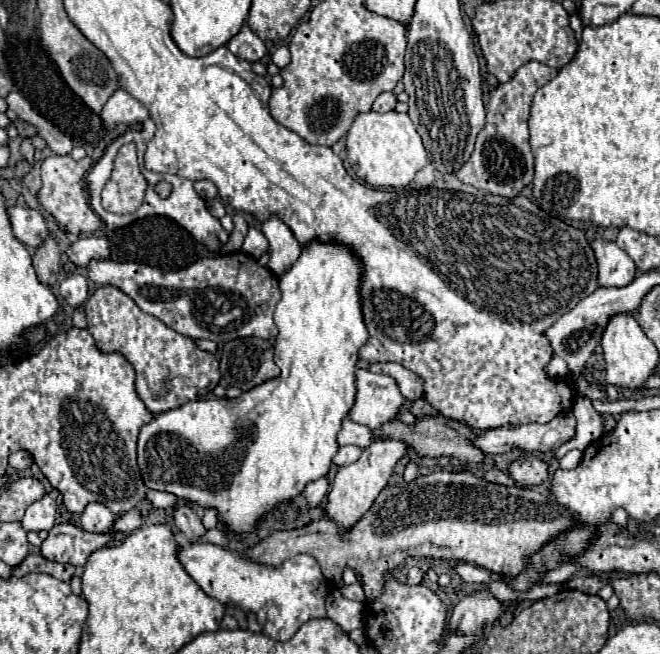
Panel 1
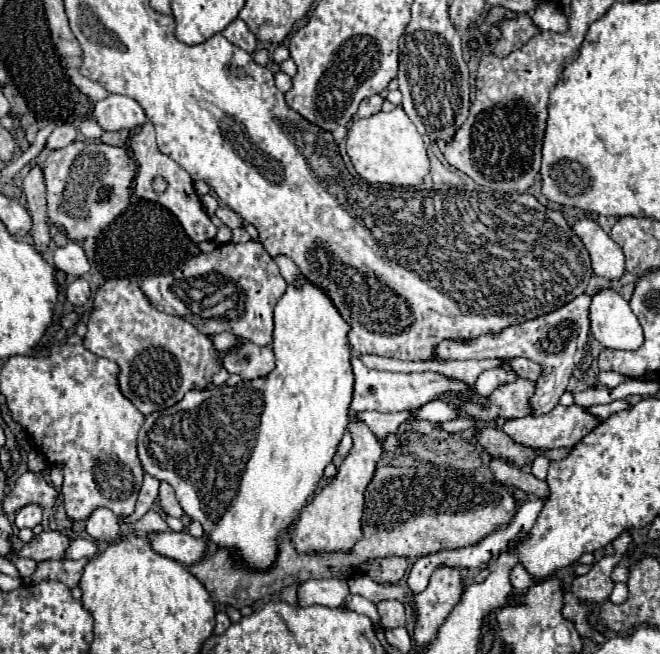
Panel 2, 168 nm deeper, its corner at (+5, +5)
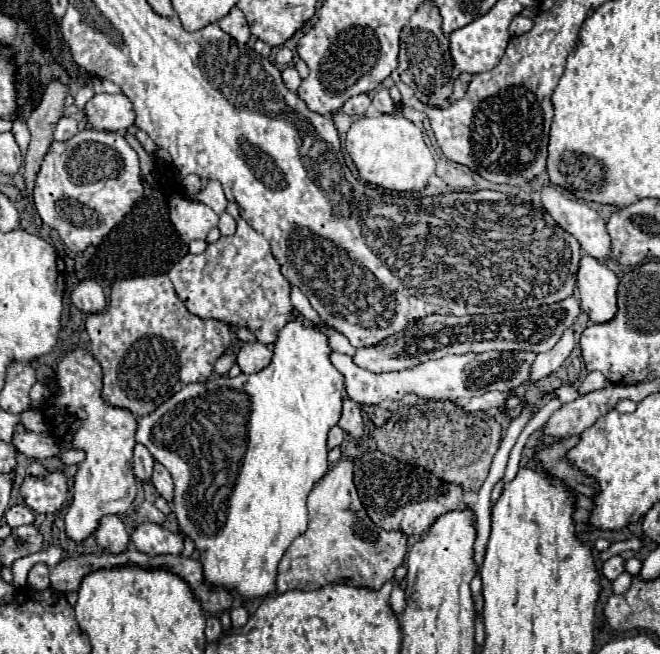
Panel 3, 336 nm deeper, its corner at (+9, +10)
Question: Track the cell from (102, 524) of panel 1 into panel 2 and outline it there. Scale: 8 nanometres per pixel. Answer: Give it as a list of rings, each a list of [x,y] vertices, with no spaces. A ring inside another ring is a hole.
[[[98,508],[86,520],[86,532],[96,542],[114,542],[120,538],[120,522],[118,516],[108,508]]]

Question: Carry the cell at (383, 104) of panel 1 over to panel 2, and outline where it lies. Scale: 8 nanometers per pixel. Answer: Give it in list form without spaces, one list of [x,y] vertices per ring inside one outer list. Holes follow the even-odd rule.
[[[374,94],[374,96],[366,98],[366,100],[362,100],[362,104],[360,104],[360,108],[358,108],[358,116],[360,116],[360,118],[366,118],[366,116],[372,116],[372,114],[380,112],[382,102],[384,102],[384,98],[382,98],[380,94]]]

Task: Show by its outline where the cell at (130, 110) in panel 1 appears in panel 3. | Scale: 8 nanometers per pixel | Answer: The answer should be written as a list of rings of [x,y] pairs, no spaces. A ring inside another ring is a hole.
[[[122,93],[94,95],[86,103],[86,115],[92,127],[102,129],[102,131],[126,131],[136,121],[136,111],[130,99]]]

